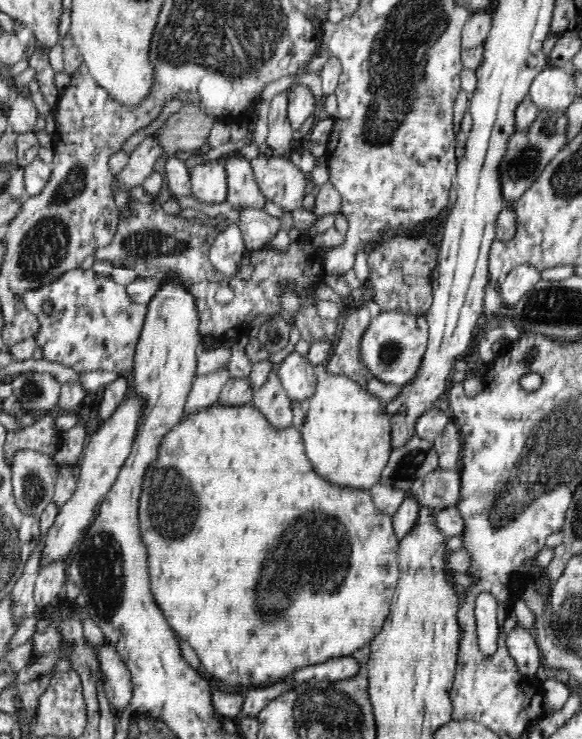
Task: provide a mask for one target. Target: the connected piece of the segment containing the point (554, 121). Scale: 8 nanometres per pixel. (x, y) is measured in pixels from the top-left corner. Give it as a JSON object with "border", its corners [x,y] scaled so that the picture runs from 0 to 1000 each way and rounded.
{"border":[[[926,147],[923,158],[914,164],[909,173],[897,177],[887,177],[880,180],[871,192],[871,199],[864,212],[857,219],[857,249],[861,253],[861,265],[864,267],[864,273],[885,273],[893,271],[893,265],[899,260],[904,260],[907,254],[914,252],[924,244],[924,235],[930,230],[945,221],[948,214],[955,214],[957,206],[962,206],[971,198],[971,179],[973,179],[973,157],[971,149],[962,150],[945,150]]]}

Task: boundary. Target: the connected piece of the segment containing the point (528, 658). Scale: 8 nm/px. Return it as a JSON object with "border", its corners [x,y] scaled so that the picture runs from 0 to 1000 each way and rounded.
{"border":[[[883,848],[871,861],[871,876],[876,886],[887,892],[890,908],[897,913],[921,912],[921,907],[933,899],[933,888],[923,876],[923,869],[914,863],[907,853],[897,848]]]}

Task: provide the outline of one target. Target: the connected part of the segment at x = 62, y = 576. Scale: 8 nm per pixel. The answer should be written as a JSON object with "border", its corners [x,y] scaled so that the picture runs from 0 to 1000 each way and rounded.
{"border":[[[110,760],[79,763],[69,770],[60,788],[58,815],[67,825],[76,824],[82,817],[96,815],[103,809],[107,793],[113,788],[113,765]]]}

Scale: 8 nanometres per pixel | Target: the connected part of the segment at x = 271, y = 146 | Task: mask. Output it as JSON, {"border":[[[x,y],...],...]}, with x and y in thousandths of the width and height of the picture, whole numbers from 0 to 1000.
{"border":[[[495,124],[474,127],[464,135],[459,152],[462,181],[457,192],[445,196],[445,208],[459,212],[483,212],[503,196],[505,176],[493,158]]]}

